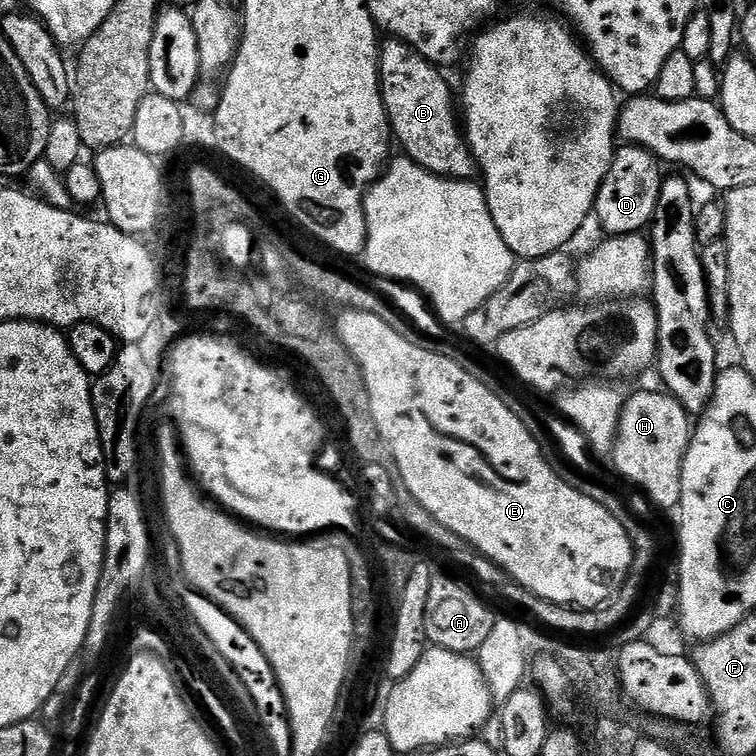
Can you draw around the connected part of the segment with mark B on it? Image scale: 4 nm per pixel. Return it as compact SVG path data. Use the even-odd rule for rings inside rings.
M388 38L380 46L380 93L384 109L388 115L388 126L391 135L400 143L399 151L408 156L418 166L430 170L439 176L446 176L450 180L466 180L477 171L476 159L462 135L461 125L458 123L458 104L454 99L454 88L448 85L448 80L443 76L441 69L430 63L414 46L402 40Z

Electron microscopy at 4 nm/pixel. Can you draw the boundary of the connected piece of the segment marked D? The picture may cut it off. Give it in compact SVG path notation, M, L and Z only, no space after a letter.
M636 144L617 147L610 170L596 195L594 209L595 219L600 219L609 237L640 234L651 225L654 206L658 206L658 190L662 179L660 168L661 161L656 159L655 154Z

